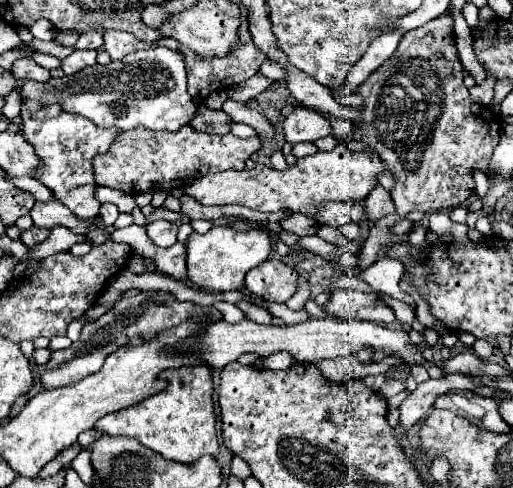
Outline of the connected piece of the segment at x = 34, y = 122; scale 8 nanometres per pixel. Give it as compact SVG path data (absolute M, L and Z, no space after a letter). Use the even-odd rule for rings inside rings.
M23 100L21 104L23 134L25 140L35 148L41 164L35 172L35 178L45 184L53 196L65 204L77 218L93 218L99 214L99 200L95 198L95 178L93 178L93 158L105 154L115 142L117 128L99 128L83 116L65 112L59 104L43 106L39 102Z

